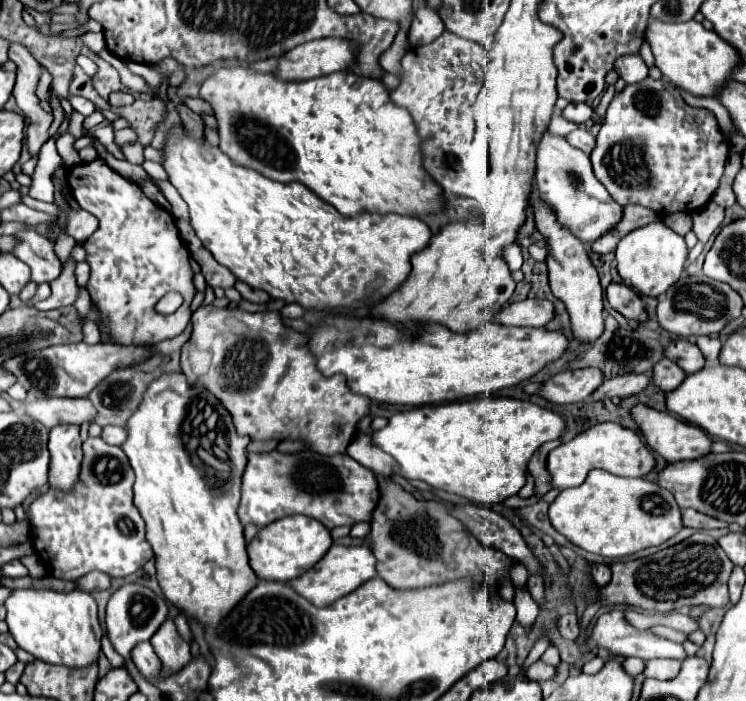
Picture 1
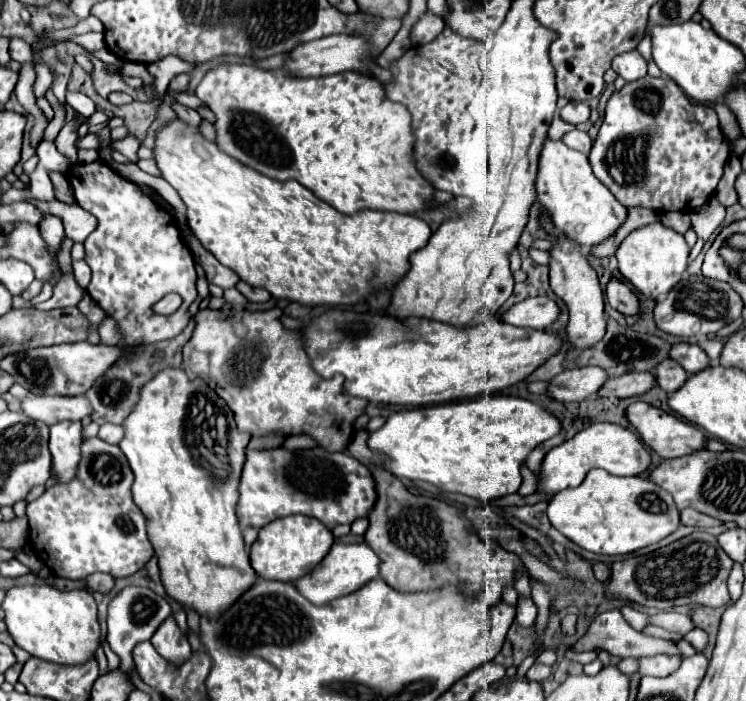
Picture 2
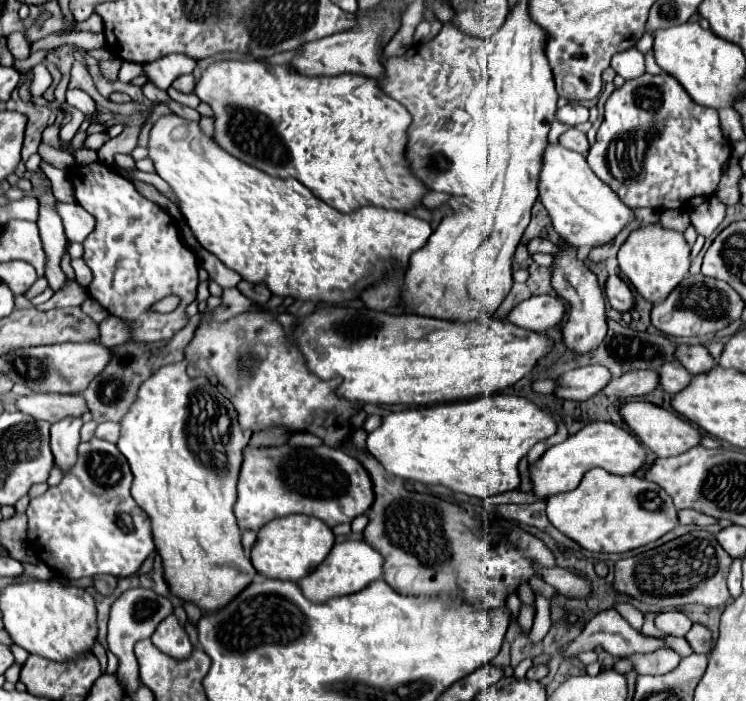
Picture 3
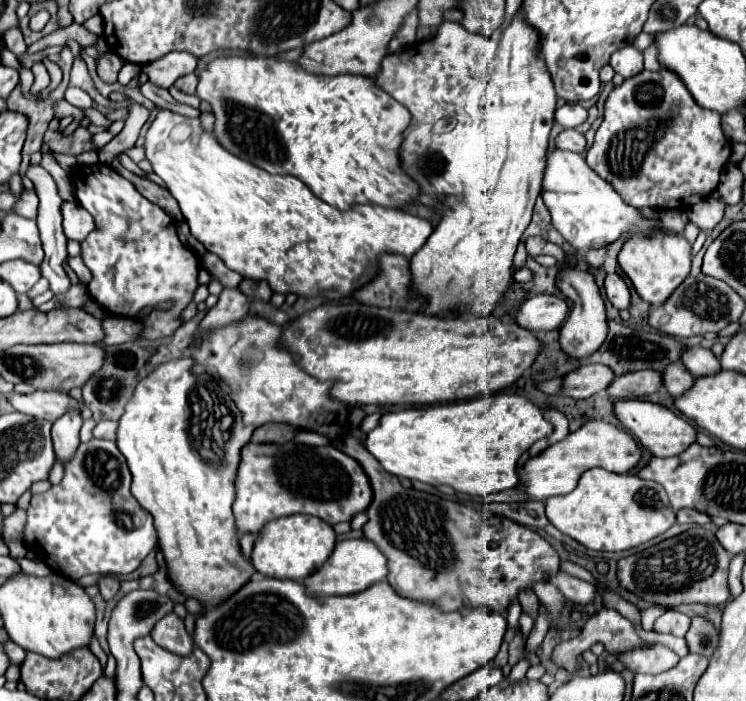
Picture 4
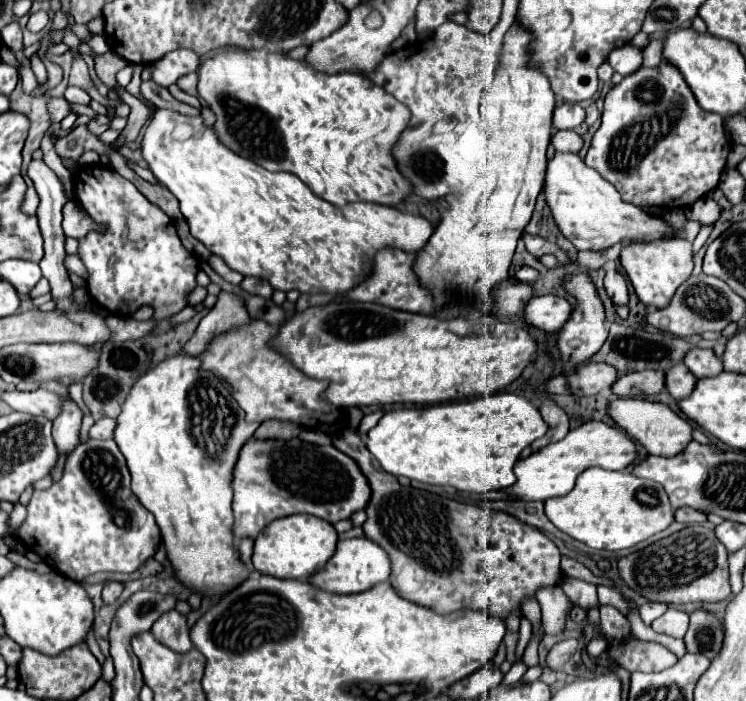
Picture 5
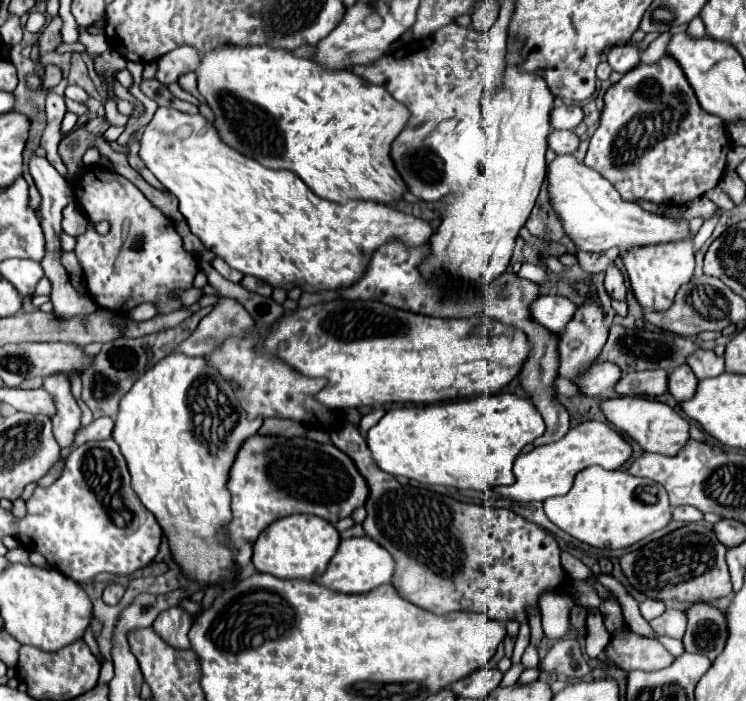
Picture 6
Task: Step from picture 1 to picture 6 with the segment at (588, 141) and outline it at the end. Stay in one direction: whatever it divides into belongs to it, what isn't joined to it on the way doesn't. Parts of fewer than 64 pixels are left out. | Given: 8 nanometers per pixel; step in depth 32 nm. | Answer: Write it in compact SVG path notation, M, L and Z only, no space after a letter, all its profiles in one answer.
M552 130L548 134L548 148L556 154L570 154L578 148L578 136L568 130Z

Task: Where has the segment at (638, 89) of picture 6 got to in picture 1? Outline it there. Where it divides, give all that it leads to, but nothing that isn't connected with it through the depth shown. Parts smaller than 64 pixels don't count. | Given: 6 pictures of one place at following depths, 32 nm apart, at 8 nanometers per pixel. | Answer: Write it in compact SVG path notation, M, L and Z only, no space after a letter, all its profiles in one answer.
M648 76L646 80L640 80L640 84L628 84L612 98L604 116L604 124L596 136L596 148L592 150L590 160L596 178L606 186L618 204L638 204L658 214L668 214L694 212L710 202L722 178L730 144L720 132L718 120L710 110L694 108L694 114L690 114L686 108L688 104L680 96L676 84L666 78L654 80Z

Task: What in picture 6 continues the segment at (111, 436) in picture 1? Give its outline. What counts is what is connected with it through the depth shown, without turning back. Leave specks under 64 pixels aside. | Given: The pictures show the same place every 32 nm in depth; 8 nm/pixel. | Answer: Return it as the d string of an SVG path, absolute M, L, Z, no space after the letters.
M102 416L102 418L92 420L88 426L82 426L82 428L76 432L76 438L74 438L74 442L72 442L70 448L61 450L61 458L65 460L68 454L76 449L76 446L80 446L80 444L84 444L84 442L88 442L88 440L104 440L104 438L110 438L112 428L114 428L114 420L108 418L108 416Z

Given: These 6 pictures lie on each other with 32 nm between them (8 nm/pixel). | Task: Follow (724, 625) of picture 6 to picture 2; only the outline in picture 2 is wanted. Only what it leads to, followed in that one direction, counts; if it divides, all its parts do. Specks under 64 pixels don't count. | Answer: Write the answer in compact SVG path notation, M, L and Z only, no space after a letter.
M698 626L694 630L690 630L684 638L696 648L696 652L704 652L708 646L708 634L706 634L706 630L702 630Z

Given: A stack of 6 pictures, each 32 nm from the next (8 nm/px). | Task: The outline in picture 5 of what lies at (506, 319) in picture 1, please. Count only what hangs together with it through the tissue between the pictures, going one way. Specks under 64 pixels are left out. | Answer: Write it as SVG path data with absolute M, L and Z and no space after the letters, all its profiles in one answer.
M534 296L524 310L524 320L532 324L534 328L542 328L544 332L560 332L564 322L568 322L568 316L572 314L572 304L566 298L560 296Z

